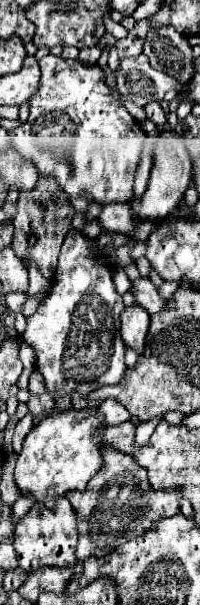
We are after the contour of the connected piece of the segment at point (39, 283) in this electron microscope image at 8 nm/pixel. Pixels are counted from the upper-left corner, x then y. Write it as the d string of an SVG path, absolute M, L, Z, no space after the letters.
M24 259L24 263L26 263L26 269L28 269L28 277L30 277L28 295L30 295L30 297L40 297L50 283L48 283L48 279L38 271L38 267L34 267L34 263L30 263L30 261L26 261L26 259Z

